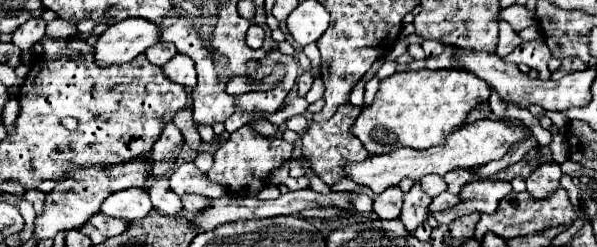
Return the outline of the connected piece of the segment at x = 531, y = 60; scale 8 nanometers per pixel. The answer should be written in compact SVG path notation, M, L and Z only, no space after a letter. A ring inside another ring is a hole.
M543 40L522 42L511 54L508 61L516 64L524 63L531 69L537 70L541 80L551 78L548 69L548 61L551 58L551 51ZM540 41L540 42L539 42Z

